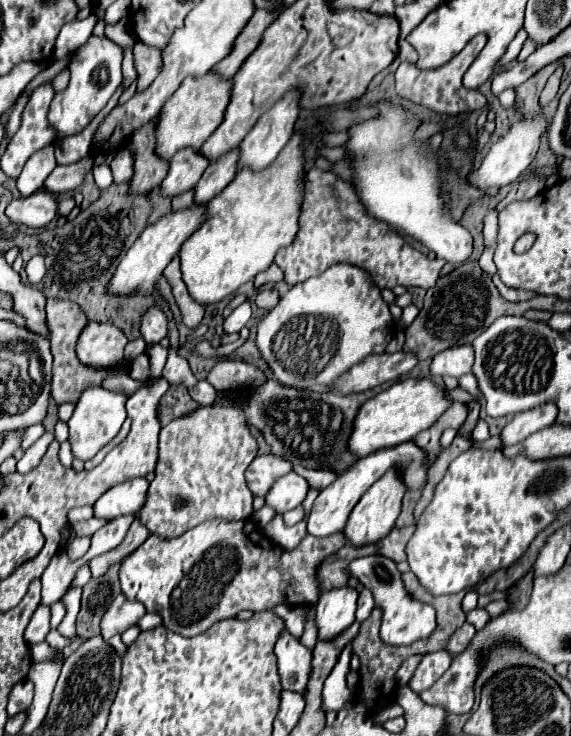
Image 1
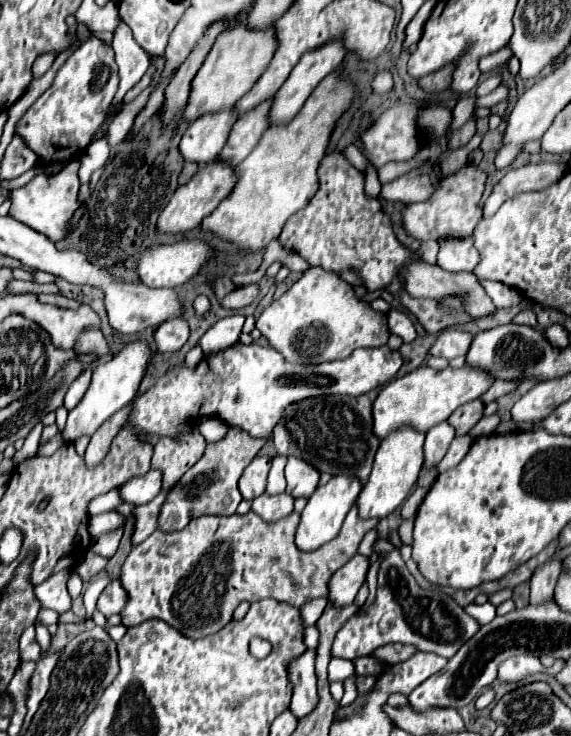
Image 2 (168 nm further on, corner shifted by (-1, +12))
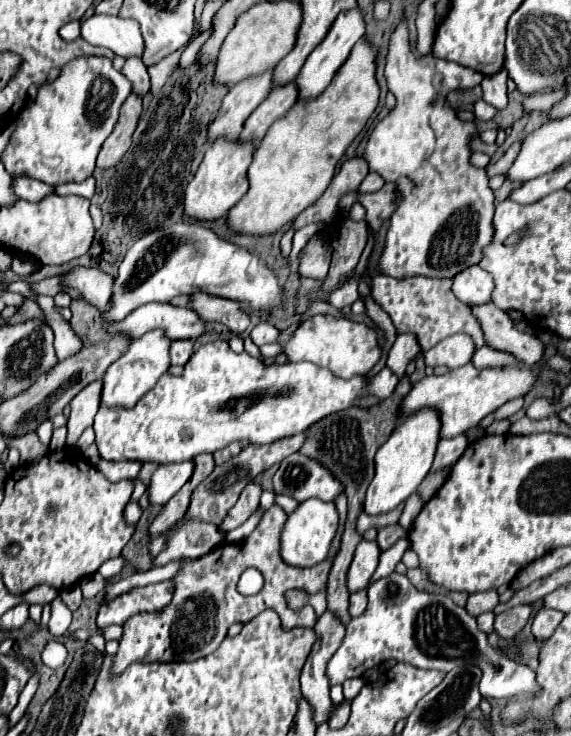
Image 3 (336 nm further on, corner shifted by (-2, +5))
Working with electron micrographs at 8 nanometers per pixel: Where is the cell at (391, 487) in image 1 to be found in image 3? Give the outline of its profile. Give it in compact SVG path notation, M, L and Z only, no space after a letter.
M422 409L400 423L390 439L378 449L376 453L376 475L366 491L364 511L368 515L382 515L392 509L396 509L400 503L404 503L422 483L422 479L428 475L430 465L434 461L436 443L440 441L440 421L438 413L432 409Z

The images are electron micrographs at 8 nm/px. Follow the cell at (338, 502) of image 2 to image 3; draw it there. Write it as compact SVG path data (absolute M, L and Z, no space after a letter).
M308 499L300 503L298 509L292 515L288 515L286 527L282 531L282 549L280 549L282 559L296 567L312 567L324 561L330 551L332 539L336 537L338 521L340 521L340 515L338 515L336 503L324 503L320 499Z

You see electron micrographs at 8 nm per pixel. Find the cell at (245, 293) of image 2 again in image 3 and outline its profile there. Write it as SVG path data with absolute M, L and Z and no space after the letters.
M208 293L192 295L192 309L200 315L202 321L224 323L232 333L242 333L250 325L250 315L236 301L220 299Z

